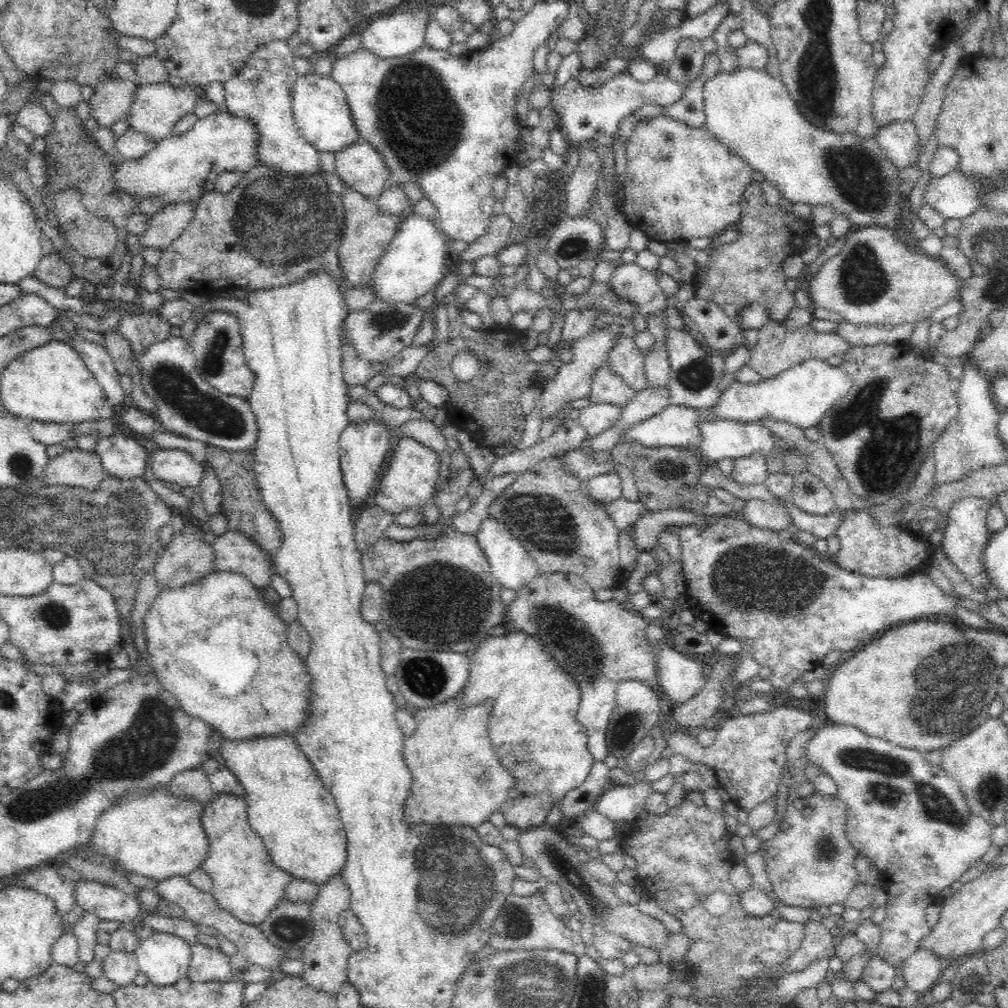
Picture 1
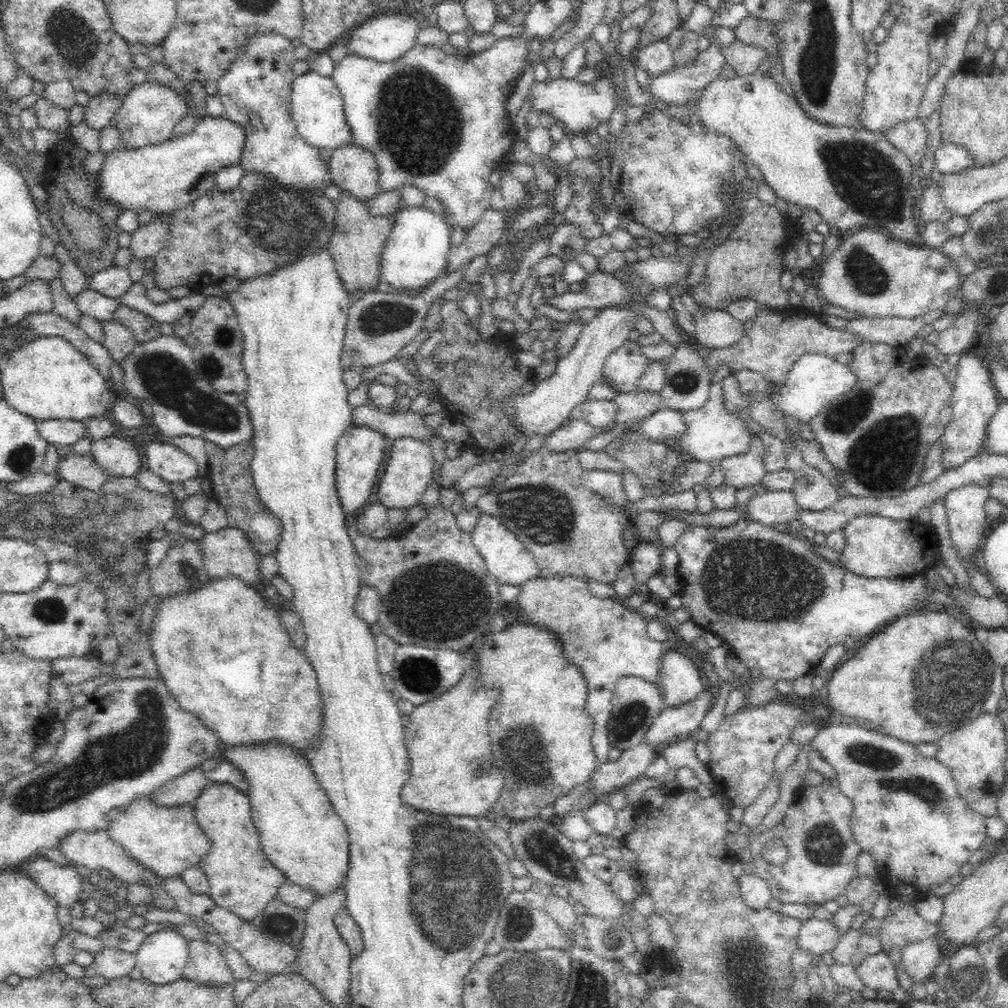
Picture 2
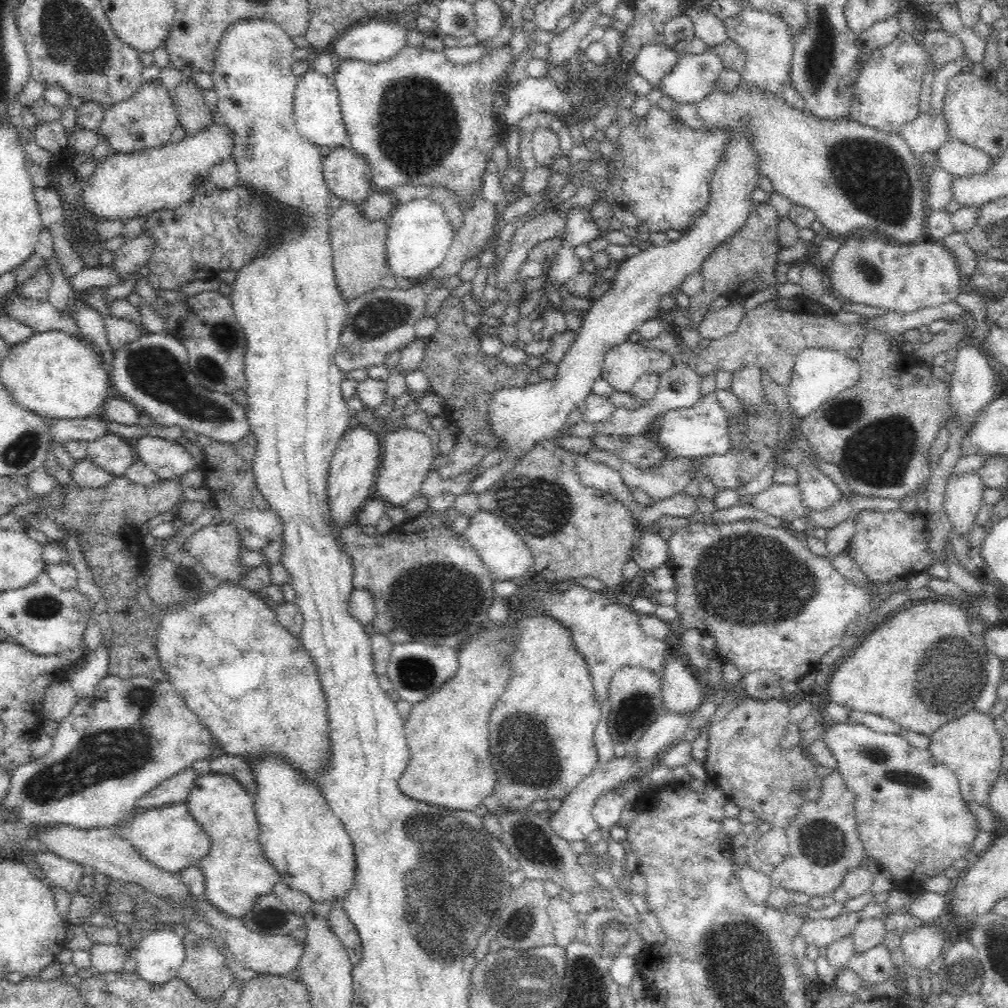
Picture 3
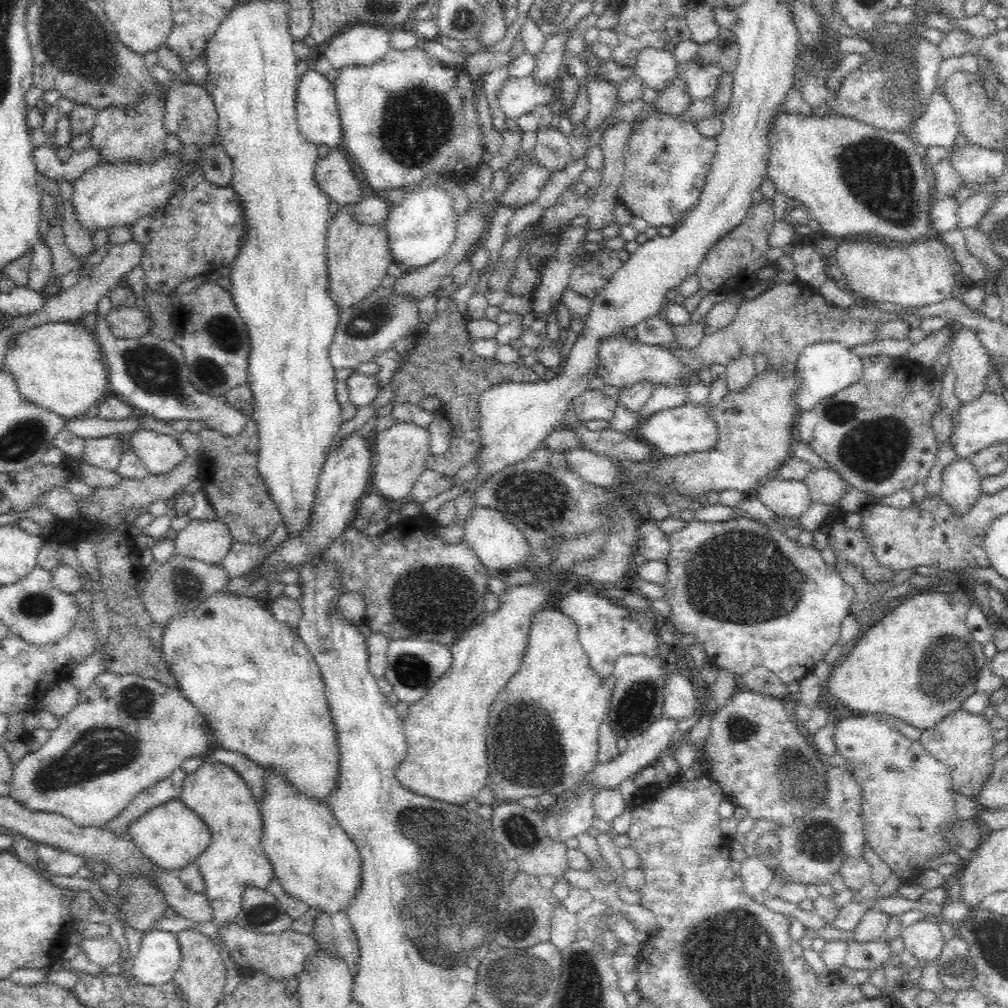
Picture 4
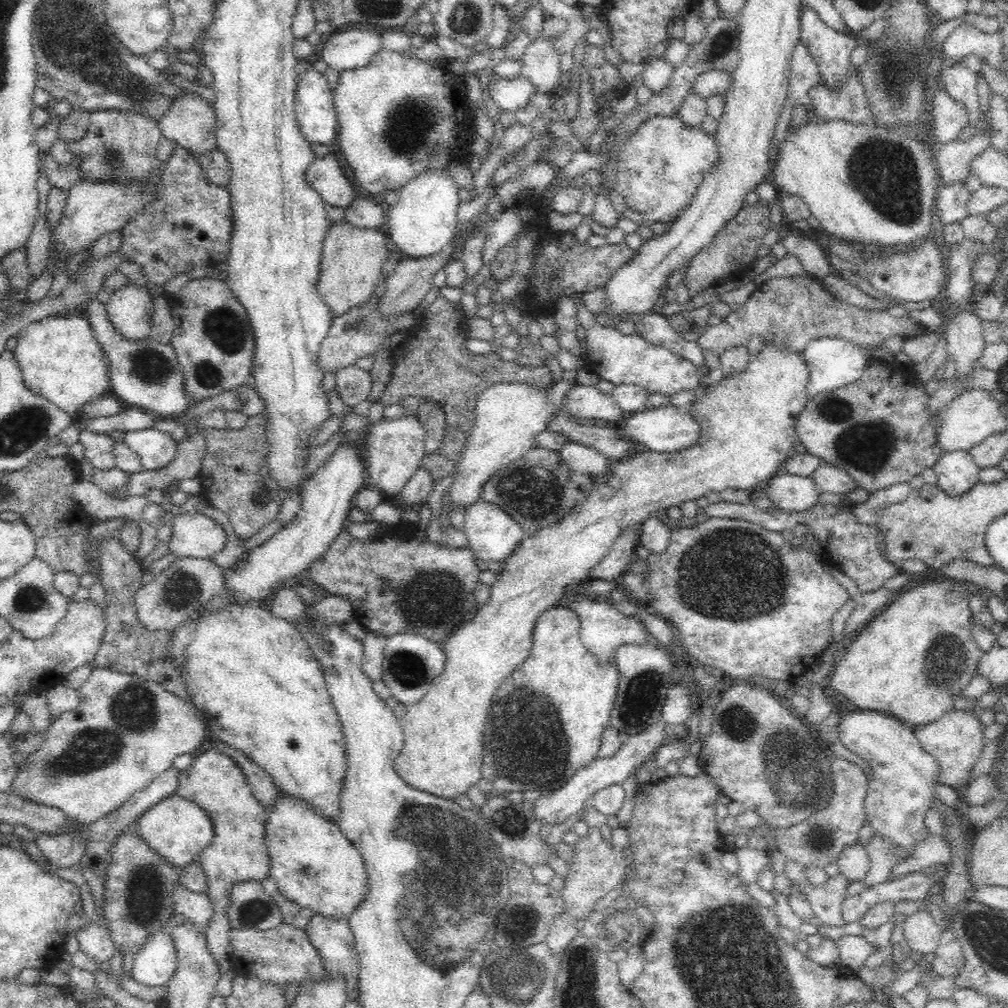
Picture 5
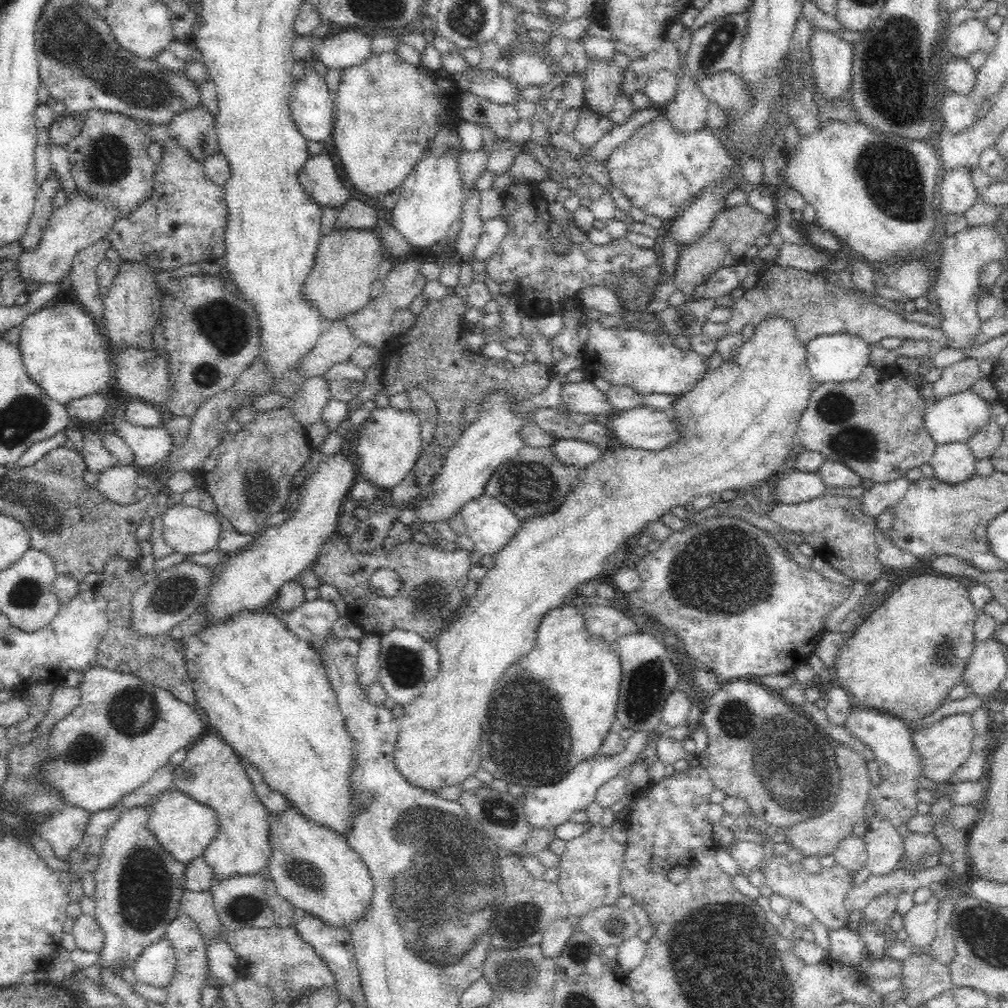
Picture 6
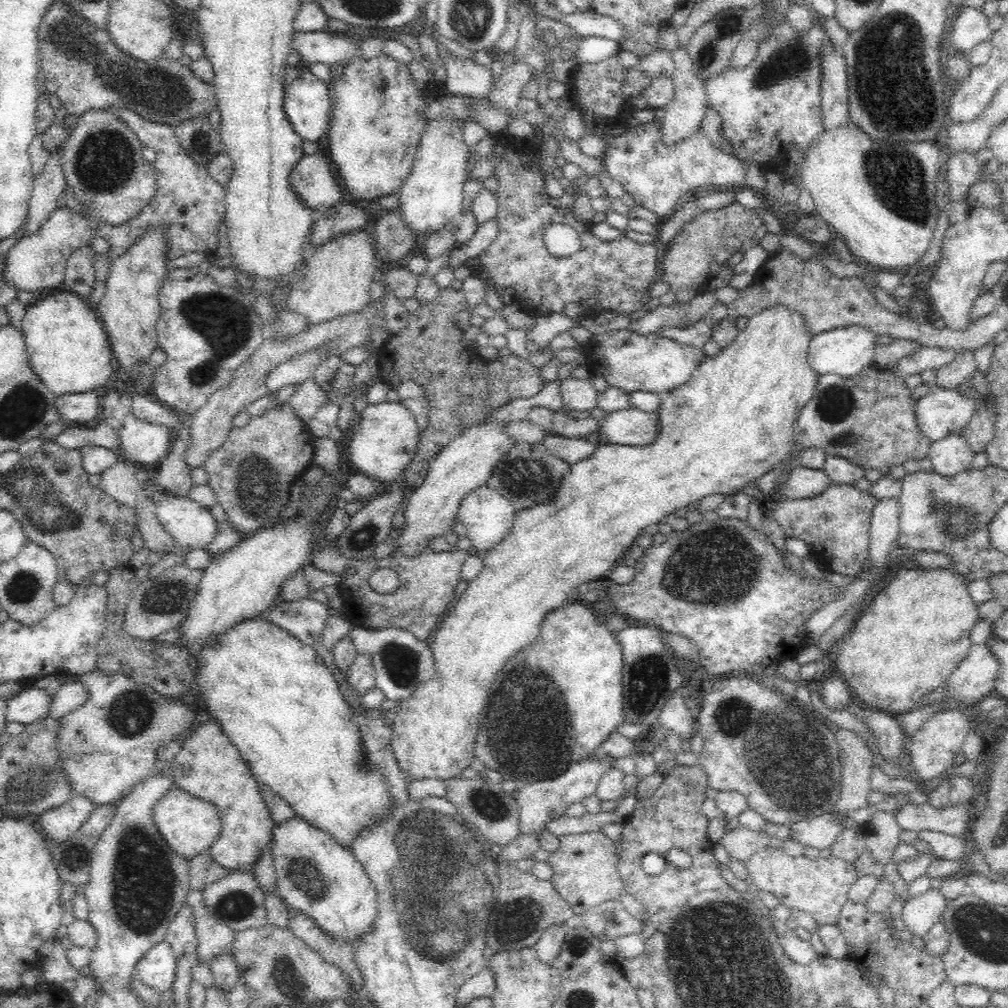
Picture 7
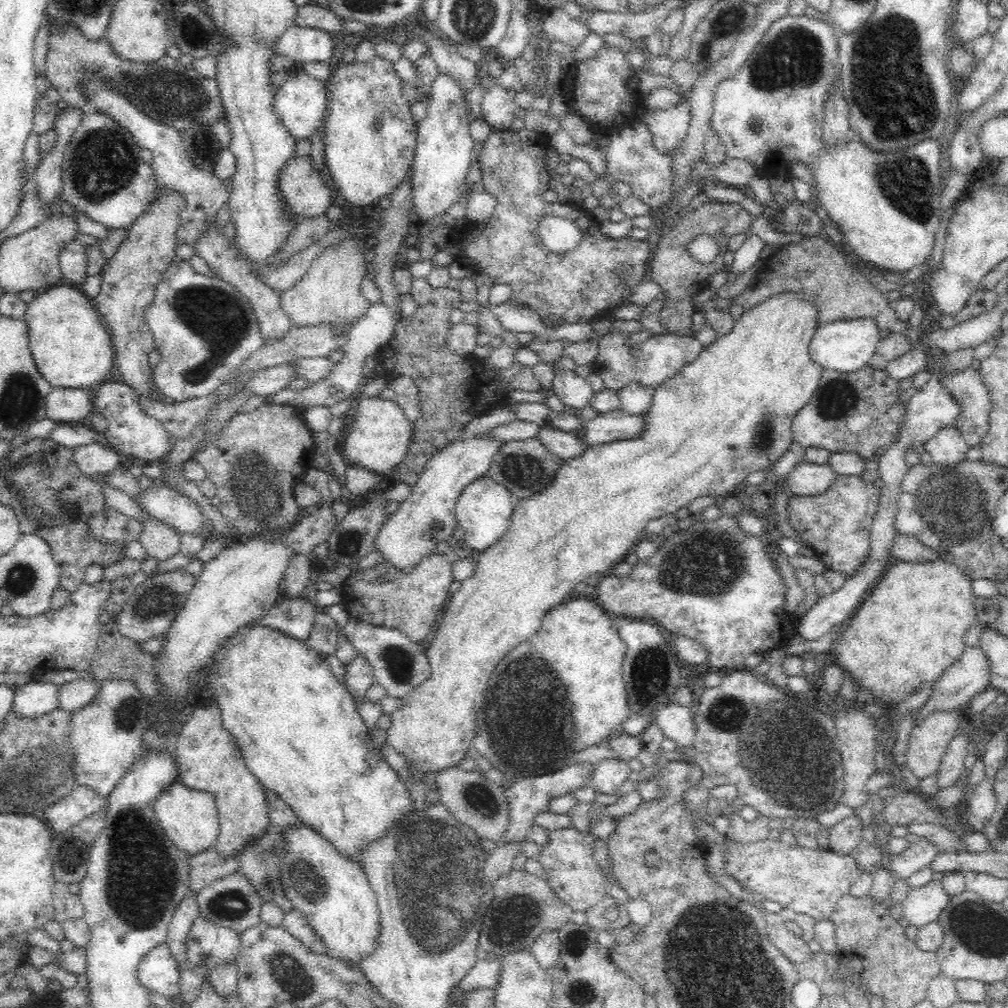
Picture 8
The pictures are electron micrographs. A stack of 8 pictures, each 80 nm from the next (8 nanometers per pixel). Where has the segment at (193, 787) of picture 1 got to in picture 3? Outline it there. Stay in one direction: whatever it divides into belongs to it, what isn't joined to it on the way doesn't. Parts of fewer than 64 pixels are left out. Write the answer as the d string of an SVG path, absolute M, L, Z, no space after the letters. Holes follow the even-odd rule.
M194 768L175 774L161 782L151 793L138 799L135 808L158 808L172 803L186 803L198 777L201 775Z

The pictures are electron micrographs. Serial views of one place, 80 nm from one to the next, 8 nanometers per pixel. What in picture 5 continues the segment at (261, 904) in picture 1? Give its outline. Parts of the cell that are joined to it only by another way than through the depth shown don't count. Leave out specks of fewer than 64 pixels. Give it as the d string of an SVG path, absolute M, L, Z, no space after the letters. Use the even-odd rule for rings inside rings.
M209 741L187 771L179 774L176 794L192 803L196 803L208 814L214 834L211 843L200 853L197 859L206 880L206 894L214 909L209 926L203 930L212 957L218 961L220 973L226 975L231 968L228 932L232 929L227 910L231 905L231 890L241 882L262 882L270 878L270 857L264 842L266 826L266 808L256 800L248 786L244 773L230 757L221 754Z

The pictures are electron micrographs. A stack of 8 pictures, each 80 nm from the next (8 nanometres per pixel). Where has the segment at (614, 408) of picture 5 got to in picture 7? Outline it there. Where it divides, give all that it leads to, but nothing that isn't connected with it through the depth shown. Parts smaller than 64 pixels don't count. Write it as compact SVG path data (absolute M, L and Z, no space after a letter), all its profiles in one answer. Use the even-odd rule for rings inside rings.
M568 377L560 382L560 394L566 410L576 412L592 412L597 407L599 393L590 379L574 379Z

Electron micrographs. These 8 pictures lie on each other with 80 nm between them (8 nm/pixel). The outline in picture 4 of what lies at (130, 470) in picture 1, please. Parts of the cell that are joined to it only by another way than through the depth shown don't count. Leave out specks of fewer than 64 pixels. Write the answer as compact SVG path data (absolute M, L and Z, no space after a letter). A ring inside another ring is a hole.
M116 435L100 438L84 439L84 461L97 468L117 472L122 462L123 452L128 447L116 437Z

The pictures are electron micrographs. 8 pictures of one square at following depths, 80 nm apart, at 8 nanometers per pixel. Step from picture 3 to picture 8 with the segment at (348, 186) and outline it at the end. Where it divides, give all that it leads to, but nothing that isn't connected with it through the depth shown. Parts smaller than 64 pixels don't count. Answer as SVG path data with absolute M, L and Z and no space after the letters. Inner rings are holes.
M296 156L288 166L279 174L279 189L284 202L287 202L289 210L298 218L312 218L324 215L332 206L332 188L326 183L325 172L314 167L309 156Z

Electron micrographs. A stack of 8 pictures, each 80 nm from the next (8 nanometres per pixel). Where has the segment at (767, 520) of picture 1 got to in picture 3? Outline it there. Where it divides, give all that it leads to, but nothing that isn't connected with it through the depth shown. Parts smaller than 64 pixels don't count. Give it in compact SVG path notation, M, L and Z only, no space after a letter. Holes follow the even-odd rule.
M773 483L768 490L749 499L749 503L769 518L780 518L787 526L791 521L807 514L799 487L796 485L781 486Z

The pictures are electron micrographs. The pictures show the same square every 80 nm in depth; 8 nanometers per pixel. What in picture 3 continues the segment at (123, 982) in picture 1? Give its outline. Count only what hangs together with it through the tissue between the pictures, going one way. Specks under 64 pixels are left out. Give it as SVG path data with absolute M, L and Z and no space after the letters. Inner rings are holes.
M96 944L90 950L92 958L91 973L100 976L104 974L122 974L126 973L130 952L124 950L117 944Z

